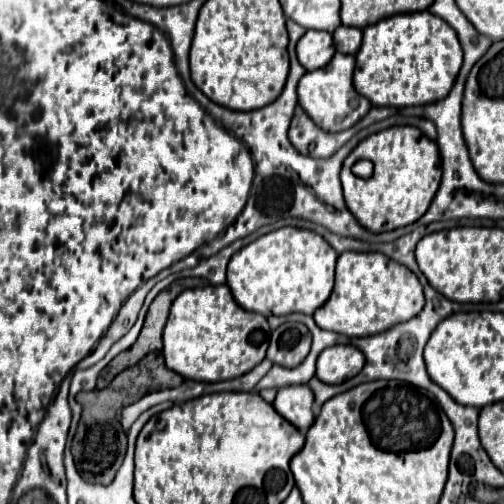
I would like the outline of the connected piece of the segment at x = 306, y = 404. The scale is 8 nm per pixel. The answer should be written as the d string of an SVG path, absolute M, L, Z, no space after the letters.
M291 384L277 390L273 406L283 418L295 424L301 430L301 434L305 434L315 420L311 410L313 402L315 402L315 394L307 384Z

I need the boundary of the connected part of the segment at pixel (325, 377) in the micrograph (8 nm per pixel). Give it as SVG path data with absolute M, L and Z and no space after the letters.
M337 344L323 350L317 358L317 376L327 384L341 384L361 372L365 356L359 348Z

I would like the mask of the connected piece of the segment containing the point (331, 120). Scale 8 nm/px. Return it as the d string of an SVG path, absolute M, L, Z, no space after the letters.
M337 52L337 56L333 56L333 60L325 68L307 72L299 80L299 88L297 88L299 104L311 116L311 120L327 132L341 132L351 128L371 108L369 100L365 100L365 96L361 96L353 88L353 70L355 70L355 58Z

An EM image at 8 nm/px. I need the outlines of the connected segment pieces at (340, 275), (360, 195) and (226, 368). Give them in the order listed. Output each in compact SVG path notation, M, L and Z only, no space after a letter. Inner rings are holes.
M343 252L337 258L335 288L313 318L323 330L345 336L371 336L417 316L423 304L423 288L417 276L403 264L389 260L389 256L381 252Z
M391 126L387 130L367 136L345 158L341 170L345 202L359 220L359 224L369 232L387 232L417 222L427 212L439 188L439 182L441 182L439 148L415 126ZM363 158L375 164L375 172L371 178L357 178L351 172L351 166Z
M227 284L181 292L163 330L163 356L167 368L189 380L221 382L243 376L255 368L269 346L271 328L267 318L243 310Z

